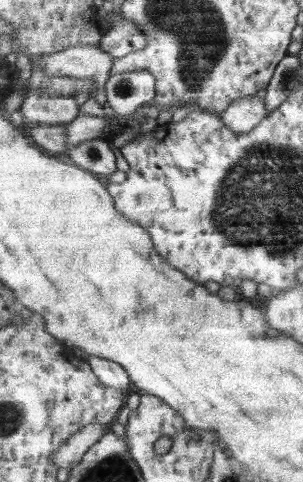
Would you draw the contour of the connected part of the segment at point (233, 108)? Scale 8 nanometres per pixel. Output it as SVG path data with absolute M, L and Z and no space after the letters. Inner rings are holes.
M255 95L235 100L219 115L229 129L242 134L255 129L268 114L266 98L261 99Z

